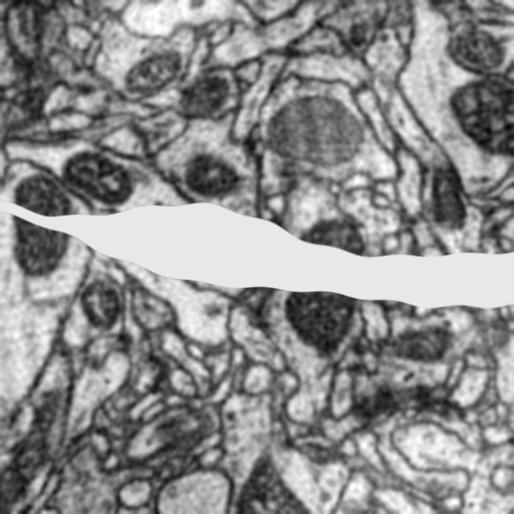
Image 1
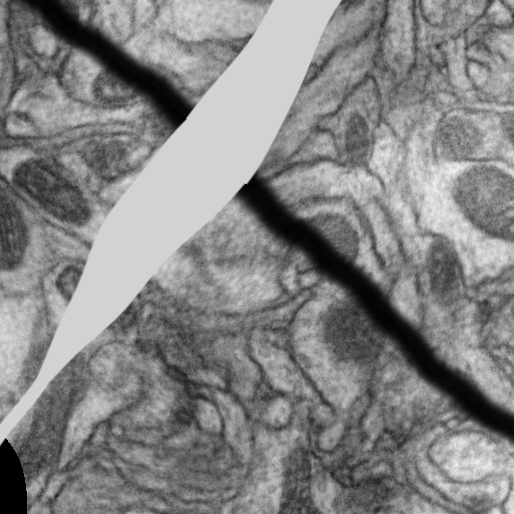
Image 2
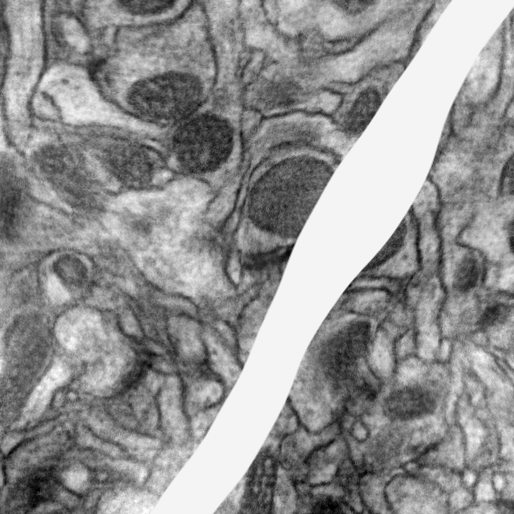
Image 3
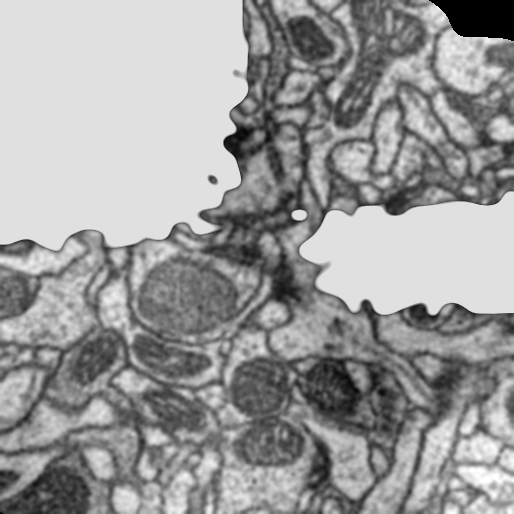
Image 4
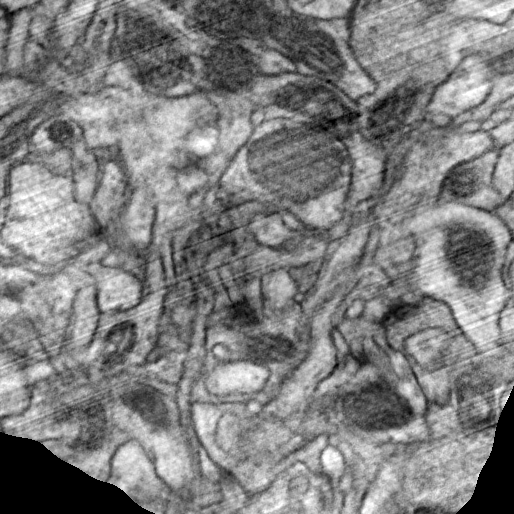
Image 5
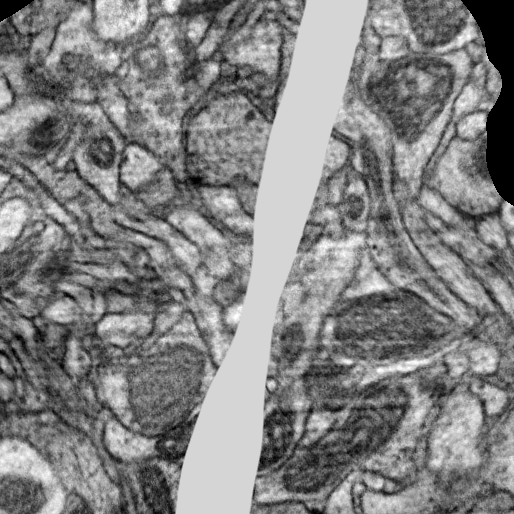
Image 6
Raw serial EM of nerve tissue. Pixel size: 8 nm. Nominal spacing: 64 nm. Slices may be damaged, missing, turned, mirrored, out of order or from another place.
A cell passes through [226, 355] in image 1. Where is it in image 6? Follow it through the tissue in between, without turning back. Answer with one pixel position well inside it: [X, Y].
[190, 223]

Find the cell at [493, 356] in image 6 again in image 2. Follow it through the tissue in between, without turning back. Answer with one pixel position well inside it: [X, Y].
[44, 103]

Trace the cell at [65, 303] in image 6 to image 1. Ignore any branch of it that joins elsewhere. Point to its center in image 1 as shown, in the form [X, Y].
[378, 328]

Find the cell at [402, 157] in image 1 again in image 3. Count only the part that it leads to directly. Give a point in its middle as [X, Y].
[429, 306]

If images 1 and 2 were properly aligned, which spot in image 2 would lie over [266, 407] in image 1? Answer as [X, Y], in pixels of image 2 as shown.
[296, 441]

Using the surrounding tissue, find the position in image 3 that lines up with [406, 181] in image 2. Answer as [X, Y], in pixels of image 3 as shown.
[464, 197]

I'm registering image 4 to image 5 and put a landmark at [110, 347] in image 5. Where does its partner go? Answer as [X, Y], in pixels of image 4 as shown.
[359, 101]

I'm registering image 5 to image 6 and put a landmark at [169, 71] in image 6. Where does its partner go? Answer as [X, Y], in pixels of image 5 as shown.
[18, 310]

